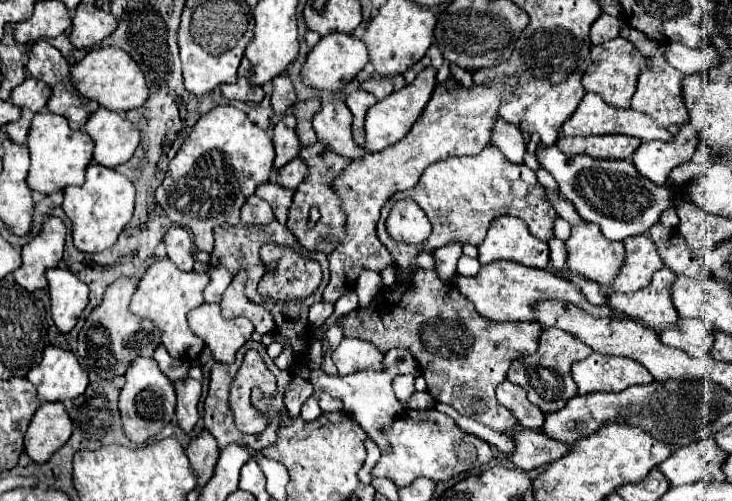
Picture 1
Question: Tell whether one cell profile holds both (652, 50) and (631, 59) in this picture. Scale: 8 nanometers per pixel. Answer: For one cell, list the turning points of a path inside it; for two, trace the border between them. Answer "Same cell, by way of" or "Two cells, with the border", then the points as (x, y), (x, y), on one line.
Two cells, with the border (619, 36), (631, 41), (647, 61), (645, 68), (643, 68), (638, 77), (636, 92), (631, 100), (631, 108)

